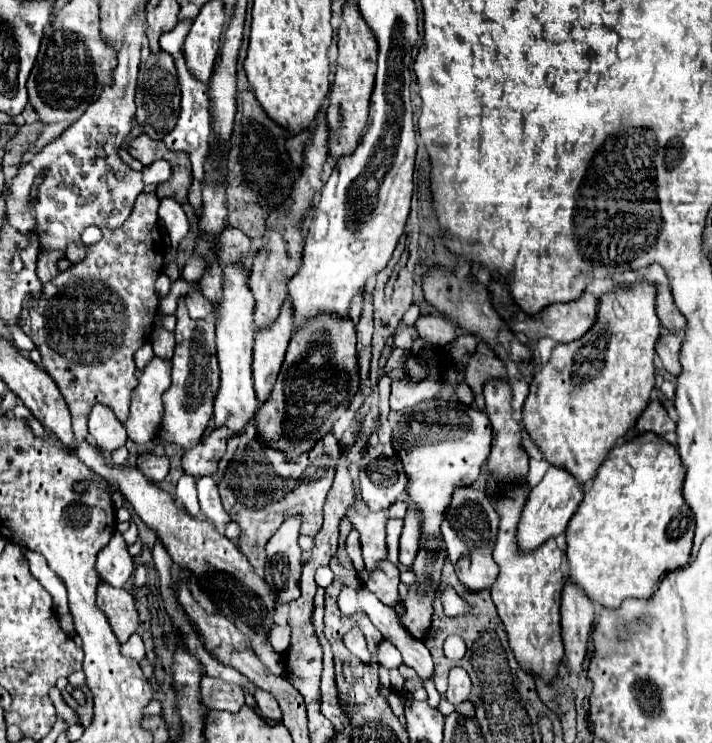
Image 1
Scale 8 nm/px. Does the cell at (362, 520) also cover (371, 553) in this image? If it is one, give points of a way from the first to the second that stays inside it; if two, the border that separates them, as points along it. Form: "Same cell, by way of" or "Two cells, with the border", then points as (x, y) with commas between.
Same cell, by way of (373, 537)

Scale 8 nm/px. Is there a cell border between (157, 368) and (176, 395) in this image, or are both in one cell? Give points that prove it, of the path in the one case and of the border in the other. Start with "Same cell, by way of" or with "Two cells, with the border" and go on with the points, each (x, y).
Two cells, with the border (157, 438), (158, 427), (161, 424), (162, 415), (164, 415), (162, 397), (172, 384), (172, 360)

